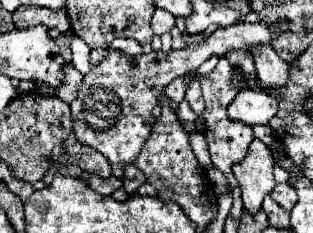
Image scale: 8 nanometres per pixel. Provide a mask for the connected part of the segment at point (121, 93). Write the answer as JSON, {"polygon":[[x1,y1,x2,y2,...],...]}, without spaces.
{"polygon":[[286,20,274,22,274,26,266,26,264,22,234,24,228,28,218,28,216,32,212,32,212,36,208,36,200,44,186,46,184,50,172,50,168,54,164,52,150,52,138,56,130,56,126,52,108,54,90,74,82,78,78,96,70,104,76,138,82,144,104,154,112,164,114,176,122,178,124,166,134,162,142,144,150,136,150,130,154,128,152,110,158,104,158,96,164,92,166,84,170,84,176,76,194,72,204,60,208,60,214,54,224,56,228,50,250,48,258,42,270,44,274,42,274,38,278,38,278,34,286,32,286,26,288,26]]}

